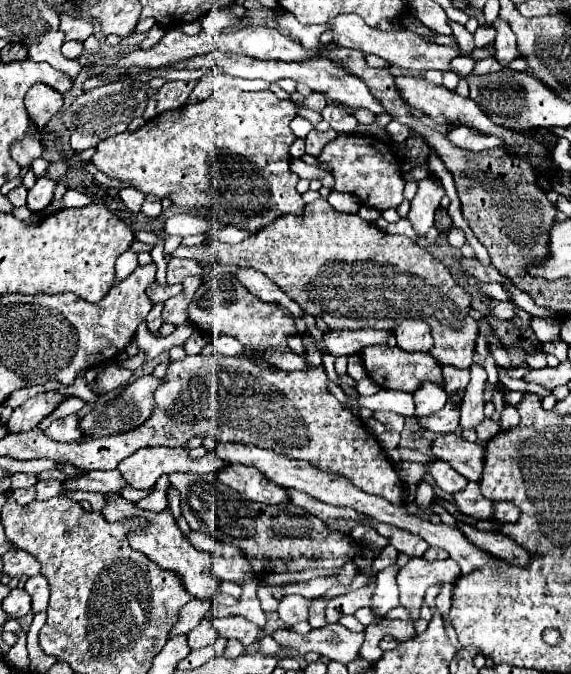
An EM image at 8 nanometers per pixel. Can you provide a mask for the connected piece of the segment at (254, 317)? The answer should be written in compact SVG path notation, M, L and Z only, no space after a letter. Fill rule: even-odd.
M217 271L209 281L199 285L187 311L189 311L189 321L197 329L213 335L231 335L241 345L257 353L263 353L269 347L287 345L287 339L297 333L295 321L287 311L283 311L275 303L261 301L249 289L245 289L243 283L239 283L237 279L225 277L223 271Z

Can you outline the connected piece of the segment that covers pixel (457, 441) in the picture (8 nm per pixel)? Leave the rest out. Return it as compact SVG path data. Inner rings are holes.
M447 433L447 435L439 435L433 441L431 451L437 459L447 461L465 479L469 481L481 479L485 449L479 447L477 443L469 443L461 435L455 435L455 433Z

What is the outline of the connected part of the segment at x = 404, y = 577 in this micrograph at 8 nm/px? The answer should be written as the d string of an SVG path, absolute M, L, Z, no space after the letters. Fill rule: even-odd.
M415 557L397 573L399 601L403 607L409 609L411 619L415 621L419 619L419 609L423 605L427 589L437 583L453 583L457 577L459 577L459 567L453 559L427 563Z

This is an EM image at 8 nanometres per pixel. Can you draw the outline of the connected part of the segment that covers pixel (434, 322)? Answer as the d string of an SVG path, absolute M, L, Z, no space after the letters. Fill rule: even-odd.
M317 199L305 207L305 215L283 215L283 219L271 223L263 231L249 235L237 245L215 243L213 247L195 245L179 247L179 255L197 261L215 261L221 265L243 265L253 267L267 275L285 295L289 295L303 311L313 317L321 317L329 329L397 329L405 319L387 319L397 317L397 313L419 313L431 327L433 351L431 355L439 365L455 365L459 369L473 363L475 339L477 339L477 321L469 315L471 295L455 283L449 269L443 267L429 251L419 247L415 241L403 235L389 235L379 231L373 223L361 219L357 213L339 213L325 199Z

